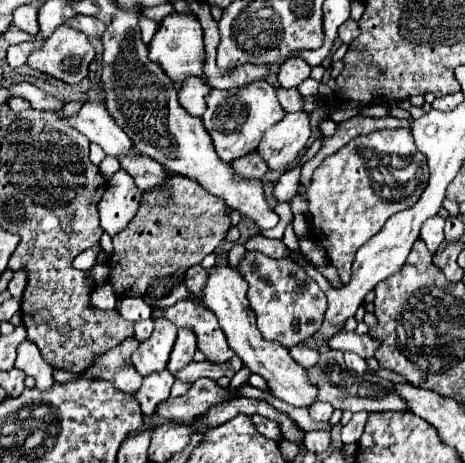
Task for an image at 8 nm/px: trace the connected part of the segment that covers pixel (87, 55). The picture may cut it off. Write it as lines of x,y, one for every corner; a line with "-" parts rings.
67,25
57,27
57,31
45,39
43,47
29,55
27,65
63,83
75,85
89,75
89,63
95,57
95,49
89,39

